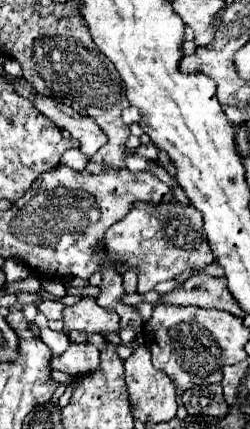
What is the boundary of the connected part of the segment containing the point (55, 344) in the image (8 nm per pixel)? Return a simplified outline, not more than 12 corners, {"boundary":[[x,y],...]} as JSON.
{"boundary":[[36,312],[34,324],[42,342],[52,348],[54,356],[68,348],[64,332],[52,332],[42,312]]}

